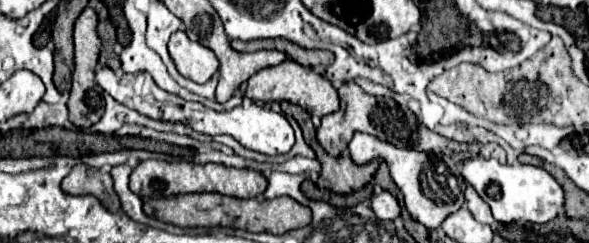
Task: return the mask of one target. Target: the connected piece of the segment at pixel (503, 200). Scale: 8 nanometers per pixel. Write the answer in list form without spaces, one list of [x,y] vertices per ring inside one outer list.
[[[476,156],[476,158],[464,160],[462,176],[468,184],[474,186],[480,198],[488,202],[494,218],[502,224],[520,222],[520,220],[544,224],[544,222],[554,220],[564,204],[562,186],[544,168],[538,168],[538,166],[500,164],[496,158],[484,160],[482,156]]]

